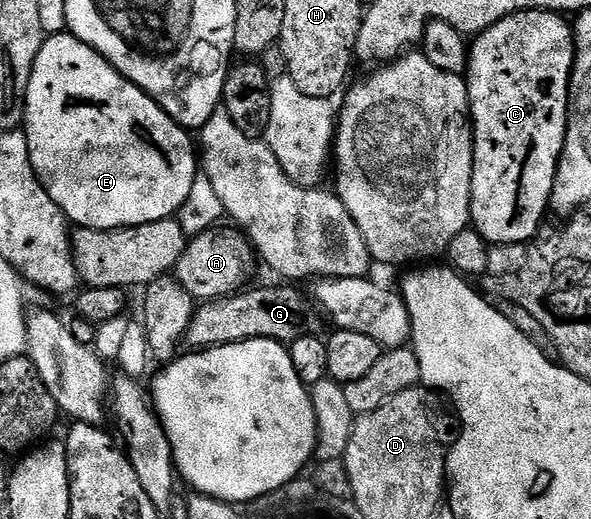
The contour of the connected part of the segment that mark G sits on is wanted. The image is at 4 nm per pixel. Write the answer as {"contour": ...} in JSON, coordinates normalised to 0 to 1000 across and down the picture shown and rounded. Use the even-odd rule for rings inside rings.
{"contour":[[[481,551],[487,553],[413,557],[377,576],[340,582],[330,593],[310,659],[320,661],[325,672],[379,669],[384,661],[408,661],[418,653],[462,653],[486,665],[513,645],[536,644],[543,636],[536,593],[514,578],[511,563],[494,555],[499,551]]]}

